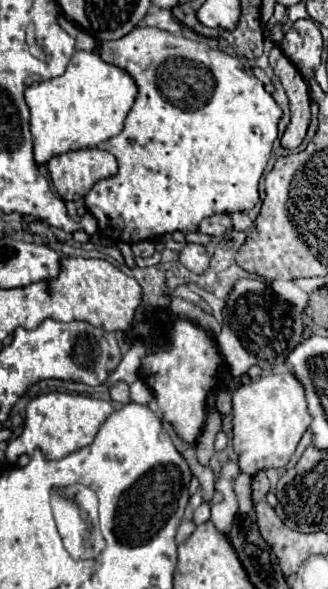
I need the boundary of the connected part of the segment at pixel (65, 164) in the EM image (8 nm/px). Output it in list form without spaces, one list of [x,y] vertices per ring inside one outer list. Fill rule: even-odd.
[[[83,149],[69,151],[65,155],[53,157],[49,163],[51,181],[63,201],[83,199],[95,181],[111,177],[117,173],[117,161],[111,153],[103,149]]]

